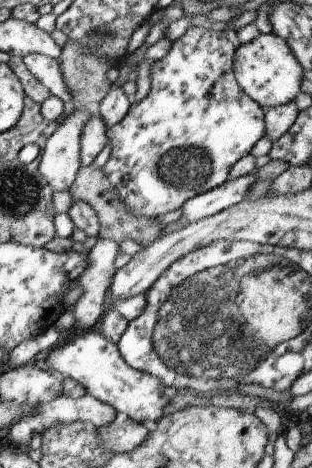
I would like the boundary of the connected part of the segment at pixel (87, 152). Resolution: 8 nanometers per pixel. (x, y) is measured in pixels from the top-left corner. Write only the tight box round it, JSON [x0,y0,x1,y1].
[79,116,107,166]

